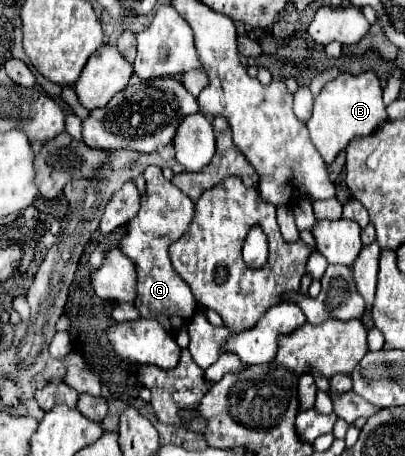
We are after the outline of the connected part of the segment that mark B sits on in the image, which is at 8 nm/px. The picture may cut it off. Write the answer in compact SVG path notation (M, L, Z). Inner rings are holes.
M365 71L359 75L339 73L339 77L329 81L323 87L323 91L315 97L313 115L307 121L307 129L309 129L311 143L321 153L323 161L333 163L337 153L341 149L345 149L353 137L371 135L385 121L387 121L387 113L385 113L385 105L381 101L381 85L379 85L375 73L371 73L371 71Z

